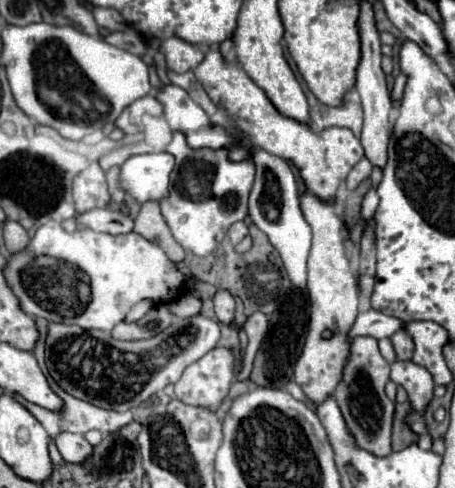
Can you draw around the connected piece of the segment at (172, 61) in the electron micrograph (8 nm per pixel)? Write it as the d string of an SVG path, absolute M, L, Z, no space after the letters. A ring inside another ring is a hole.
M177 36L173 38L167 38L163 44L161 44L161 50L165 54L165 60L167 60L167 68L173 70L173 72L187 72L187 70L193 70L197 68L197 64L205 58L205 52L195 46L195 44L189 44Z

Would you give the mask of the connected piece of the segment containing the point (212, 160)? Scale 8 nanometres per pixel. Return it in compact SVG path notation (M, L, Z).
M173 132L171 144L165 148L175 156L177 164L171 176L169 200L161 200L161 212L171 228L173 238L195 256L209 256L225 238L229 226L247 216L247 198L253 184L253 160L233 164L225 150L193 150L185 144L181 132Z

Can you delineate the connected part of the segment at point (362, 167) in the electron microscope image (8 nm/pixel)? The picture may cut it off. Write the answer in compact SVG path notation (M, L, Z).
M363 158L363 160L359 160L355 166L353 166L353 170L347 174L347 188L349 190L355 190L357 186L359 186L359 182L361 180L365 180L369 174L371 174L371 170L373 170L373 164L367 160L367 158Z

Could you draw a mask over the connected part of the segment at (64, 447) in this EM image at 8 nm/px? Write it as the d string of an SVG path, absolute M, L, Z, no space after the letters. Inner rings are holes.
M61 432L55 436L55 446L59 448L61 456L65 462L77 464L77 460L83 460L85 456L89 456L89 452L93 452L91 444L79 436L79 434L71 434L71 432Z

